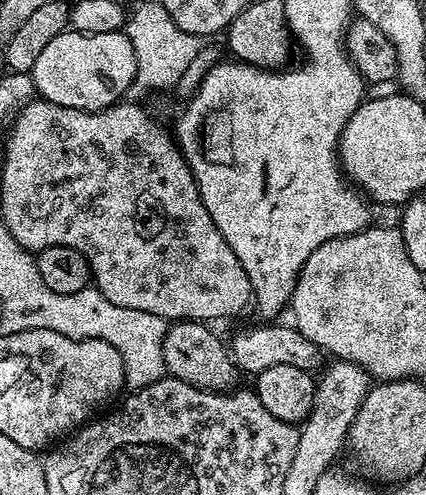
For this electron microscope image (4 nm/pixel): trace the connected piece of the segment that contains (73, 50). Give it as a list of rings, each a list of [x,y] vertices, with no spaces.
[[[66,30],[51,38],[51,43],[39,53],[31,75],[40,99],[68,108],[100,112],[124,97],[121,95],[125,92],[125,80],[133,82],[136,72],[135,50],[124,31],[83,34]]]

